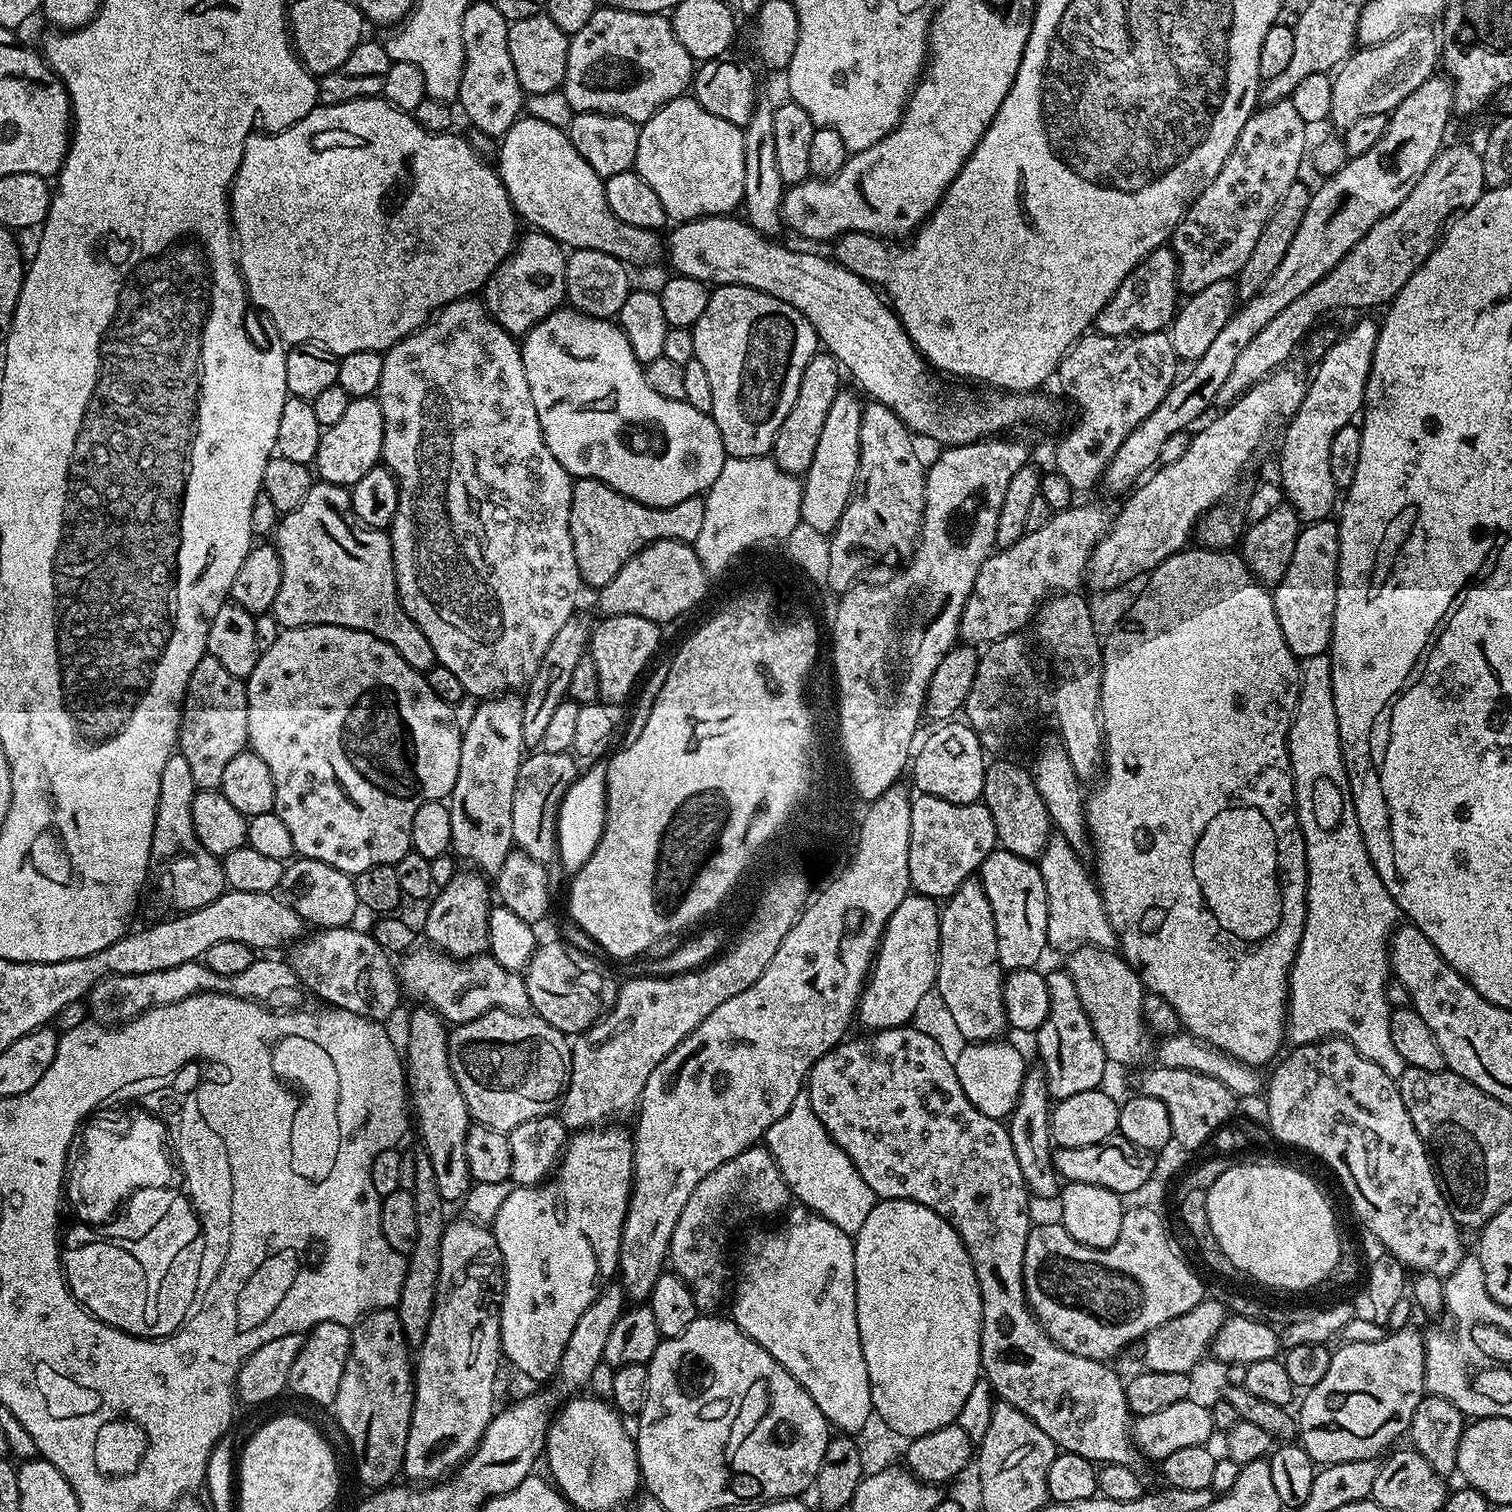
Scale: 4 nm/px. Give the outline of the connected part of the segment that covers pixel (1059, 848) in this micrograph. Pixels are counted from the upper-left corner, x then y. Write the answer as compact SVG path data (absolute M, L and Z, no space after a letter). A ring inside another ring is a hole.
M1059 831L1048 837L1042 854L1038 857L1038 867L1042 882L1046 886L1046 934L1049 945L1054 949L1089 944L1095 948L1117 947L1116 931L1104 909L1099 887L1084 869L1081 853L1076 852L1070 842Z

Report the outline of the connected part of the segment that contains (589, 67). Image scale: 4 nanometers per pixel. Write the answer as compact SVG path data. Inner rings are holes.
M600 6L597 7L594 18L590 18L582 30L571 33L562 91L566 102L570 102L573 113L601 112L633 120L639 126L646 123L664 104L685 95L689 91L693 75L693 58L686 46L678 42L667 15Z

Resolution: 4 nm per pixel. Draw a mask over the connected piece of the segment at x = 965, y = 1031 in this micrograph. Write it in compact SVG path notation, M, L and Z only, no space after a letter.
M973 878L962 882L962 886L958 886L958 890L954 890L954 894L947 897L943 901L940 908L940 957L938 958L938 970L936 971L936 982L934 985L935 995L940 995L940 1000L944 1003L944 1008L948 1011L948 1016L952 1019L952 1024L965 1037L968 1042L983 1042L985 1040L994 1040L1003 1037L1005 1034L1004 1028L1009 1027L1006 1010L1004 1009L1004 978L1005 969L1000 966L1000 959L998 958L998 934L994 930L994 910L990 910L990 898L986 898L986 890L984 885L980 883L979 879Z

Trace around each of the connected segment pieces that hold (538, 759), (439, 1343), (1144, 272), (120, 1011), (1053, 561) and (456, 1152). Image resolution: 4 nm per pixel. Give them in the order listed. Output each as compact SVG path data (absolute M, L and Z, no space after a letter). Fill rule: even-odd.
M539 750L525 755L518 770L518 782L514 786L514 838L513 845L519 851L530 854L538 863L548 866L557 859L557 824L563 796L576 780L577 761L567 752L550 754Z
M472 1218L466 1220L449 1219L442 1234L441 1257L437 1278L436 1297L434 1298L433 1313L430 1314L430 1326L426 1330L426 1338L418 1349L418 1355L414 1360L414 1406L410 1418L410 1434L406 1438L406 1454L404 1455L403 1475L409 1476L412 1482L440 1482L451 1477L452 1473L468 1459L468 1455L480 1445L482 1434L486 1426L492 1421L494 1407L492 1403L496 1400L496 1375L500 1372L502 1365L502 1353L500 1351L500 1301L504 1294L504 1259L500 1253L500 1247L496 1244L496 1235L491 1227L481 1226Z
M1171 247L1156 248L1144 257L1144 261L1133 272L1126 274L1122 286L1118 286L1118 290L1114 290L1114 294L1106 302L1106 306L1096 316L1095 331L1102 336L1130 336L1137 332L1165 331L1178 311L1176 296L1178 297L1176 256L1172 253Z
M253 959L242 974L214 974L200 960L182 962L182 966L174 966L170 970L154 970L150 974L122 974L121 976L104 976L93 986L86 997L86 1008L91 1019L105 1026L119 1026L142 1015L146 1010L166 1006L174 1002L182 1002L182 998L196 996L199 992L225 992L238 998L252 1000L273 1010L292 1010L306 997L305 989L294 970L283 959Z
M1080 504L1057 512L1042 526L1042 530L1025 532L1014 546L993 551L992 555L982 562L982 570L978 570L978 578L974 578L974 586L968 595L966 606L962 610L960 619L961 641L972 646L987 646L993 640L1001 640L1004 636L1019 633L1020 628L1029 627L1030 621L1035 617L1039 607L1053 594L1076 592L1079 584L1083 585L1088 571L1088 559L1098 541L1110 527L1110 512L1100 504Z
M416 1006L408 1016L408 1056L406 1052L406 1092L414 1113L414 1124L420 1127L419 1143L426 1148L434 1166L434 1180L445 1202L463 1201L474 1181L466 1162L466 1134L470 1117L466 1098L458 1090L454 1070L450 1070L448 1053L449 1025L444 1017L427 1006Z

